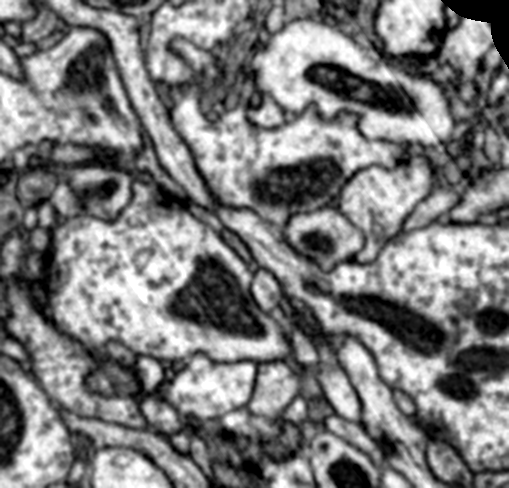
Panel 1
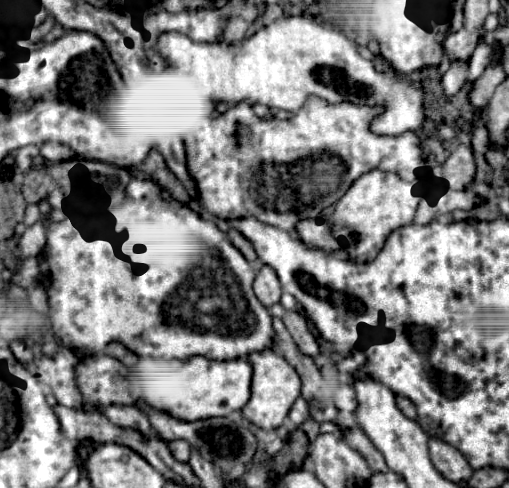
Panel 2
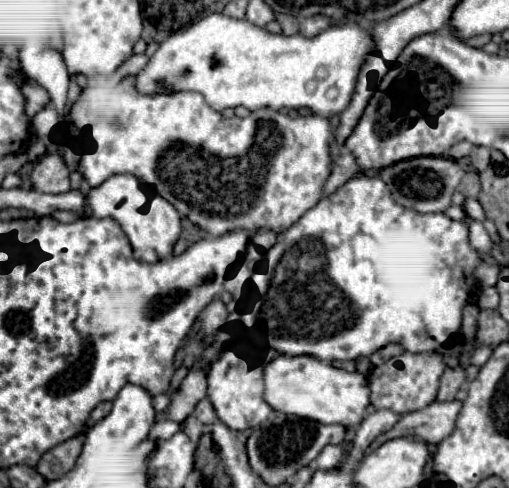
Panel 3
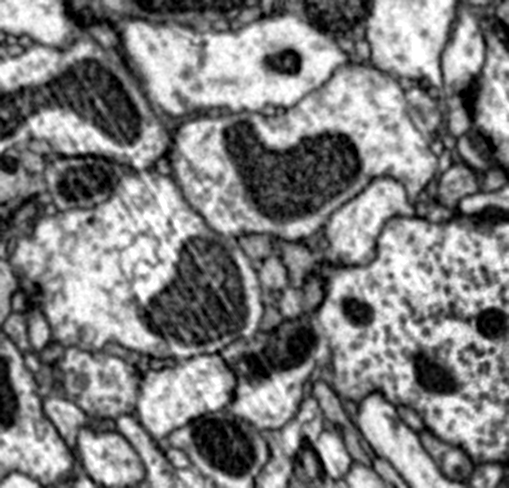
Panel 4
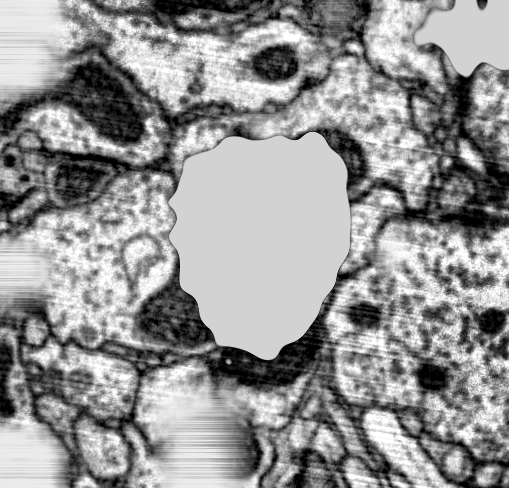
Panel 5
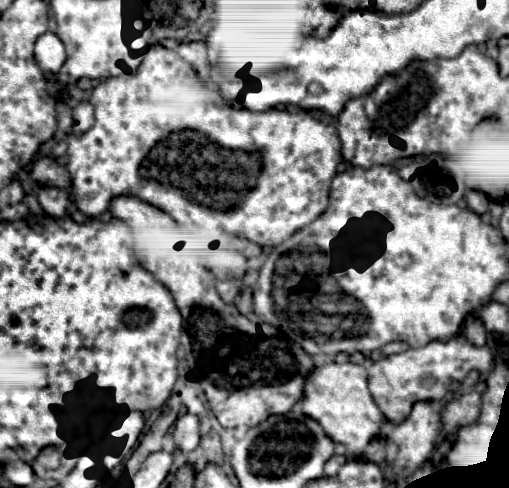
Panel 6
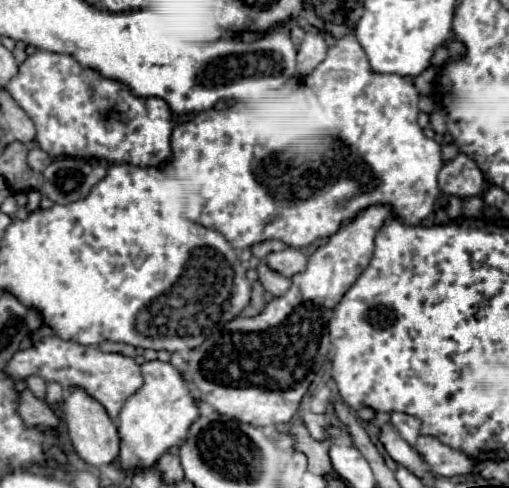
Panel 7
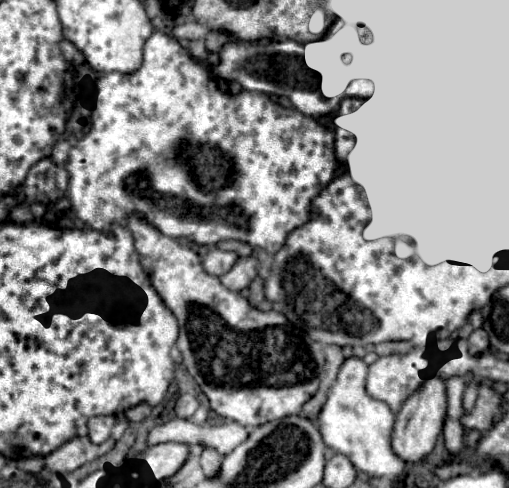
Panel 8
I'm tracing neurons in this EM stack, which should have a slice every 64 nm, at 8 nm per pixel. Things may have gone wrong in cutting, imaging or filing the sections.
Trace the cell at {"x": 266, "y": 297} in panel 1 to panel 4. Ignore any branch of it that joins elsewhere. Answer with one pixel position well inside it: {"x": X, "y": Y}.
{"x": 273, "y": 277}

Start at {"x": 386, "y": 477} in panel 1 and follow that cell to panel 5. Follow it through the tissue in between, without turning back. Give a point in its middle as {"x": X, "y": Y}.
{"x": 364, "y": 483}

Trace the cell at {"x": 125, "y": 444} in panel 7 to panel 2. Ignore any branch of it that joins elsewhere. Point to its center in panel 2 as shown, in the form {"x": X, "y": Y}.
{"x": 203, "y": 389}

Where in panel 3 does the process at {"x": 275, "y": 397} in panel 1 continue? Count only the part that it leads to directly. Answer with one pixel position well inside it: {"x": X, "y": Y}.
{"x": 235, "y": 382}

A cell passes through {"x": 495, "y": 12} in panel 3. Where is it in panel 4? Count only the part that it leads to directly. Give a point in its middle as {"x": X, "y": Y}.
{"x": 1, "y": 0}

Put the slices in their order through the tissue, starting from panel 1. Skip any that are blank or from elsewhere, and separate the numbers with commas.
1, 2, 3, 4, 5, 6, 7, 8

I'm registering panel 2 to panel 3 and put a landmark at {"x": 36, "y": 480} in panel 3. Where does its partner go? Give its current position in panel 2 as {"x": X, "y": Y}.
{"x": 472, "y": 480}

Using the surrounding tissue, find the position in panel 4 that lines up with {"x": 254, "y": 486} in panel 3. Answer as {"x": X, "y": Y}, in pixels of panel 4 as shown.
{"x": 254, "y": 486}

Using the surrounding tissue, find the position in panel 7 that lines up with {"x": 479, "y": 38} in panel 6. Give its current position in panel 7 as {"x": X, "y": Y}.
{"x": 29, "y": 38}

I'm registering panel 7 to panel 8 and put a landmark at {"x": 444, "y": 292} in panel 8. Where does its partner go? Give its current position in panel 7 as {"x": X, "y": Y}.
{"x": 64, "y": 292}

